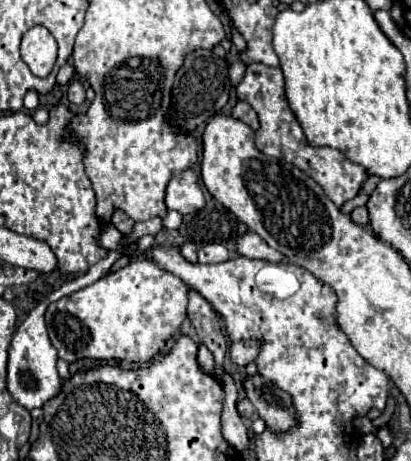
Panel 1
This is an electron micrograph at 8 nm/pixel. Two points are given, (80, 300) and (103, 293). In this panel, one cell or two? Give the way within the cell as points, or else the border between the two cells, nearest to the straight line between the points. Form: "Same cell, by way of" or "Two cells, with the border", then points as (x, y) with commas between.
Same cell, by way of (94, 289)

